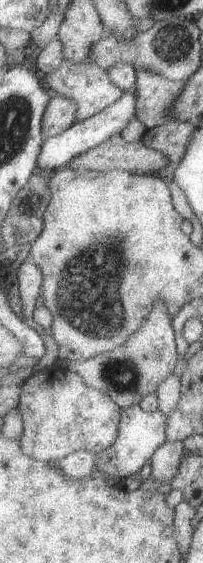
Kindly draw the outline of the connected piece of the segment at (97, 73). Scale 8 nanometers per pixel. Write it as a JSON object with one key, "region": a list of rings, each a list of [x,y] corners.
{"region":[[[65,59],[56,71],[44,76],[49,89],[53,93],[76,102],[78,108],[76,119],[78,122],[83,122],[88,118],[94,117],[97,113],[104,111],[107,107],[116,103],[125,93],[125,91],[116,87],[111,82],[107,70],[85,62],[83,64],[75,64]]]}

